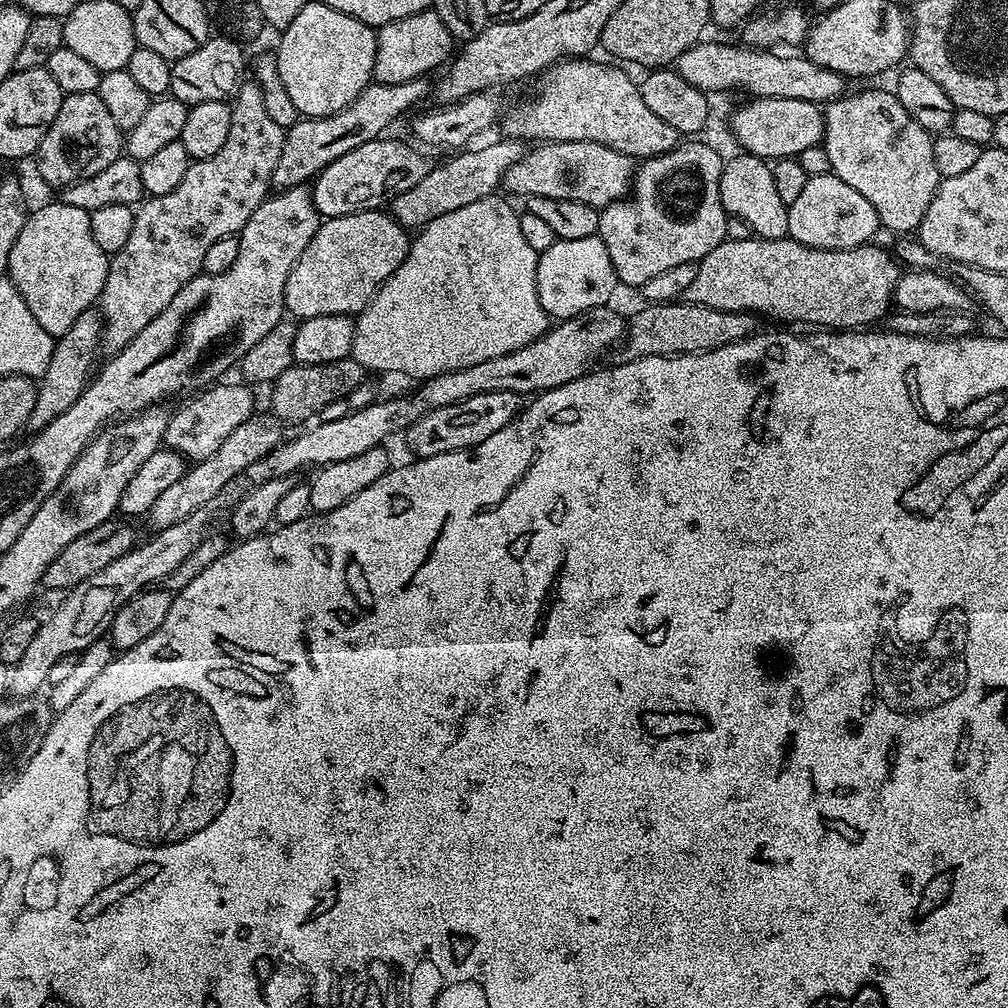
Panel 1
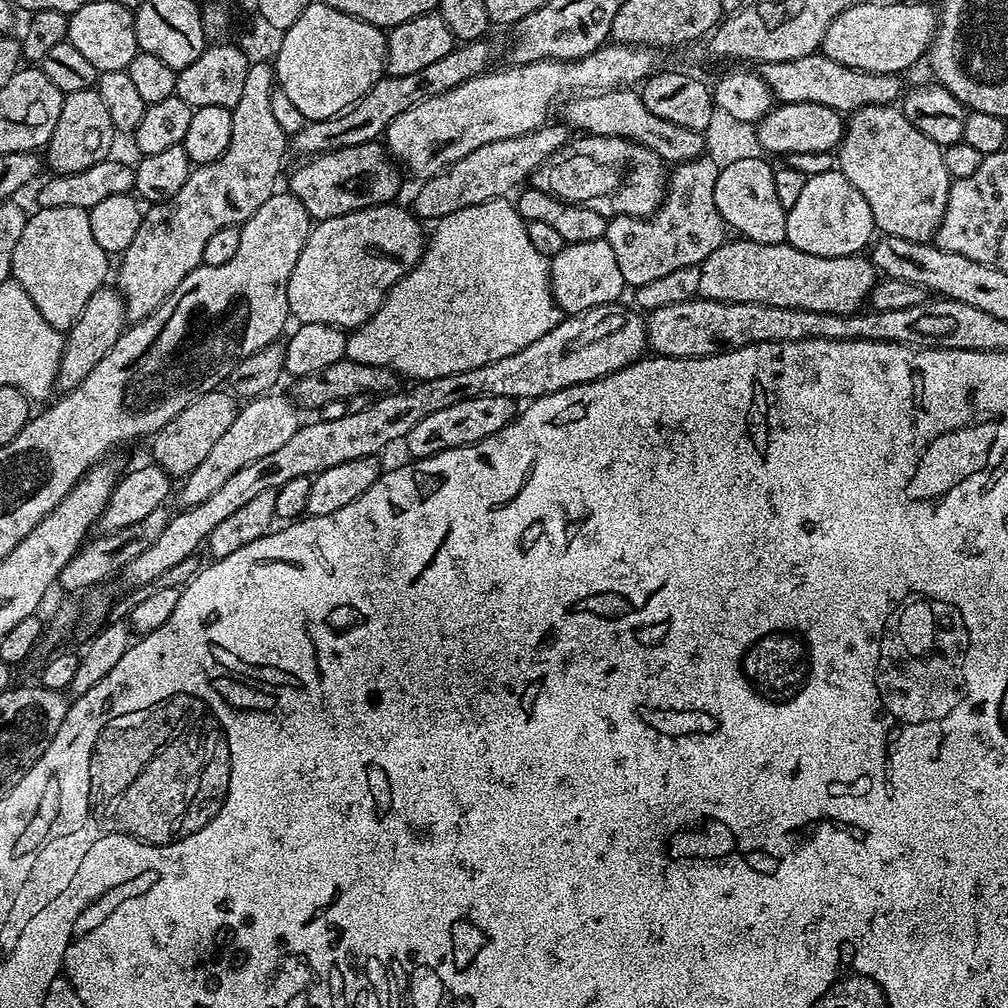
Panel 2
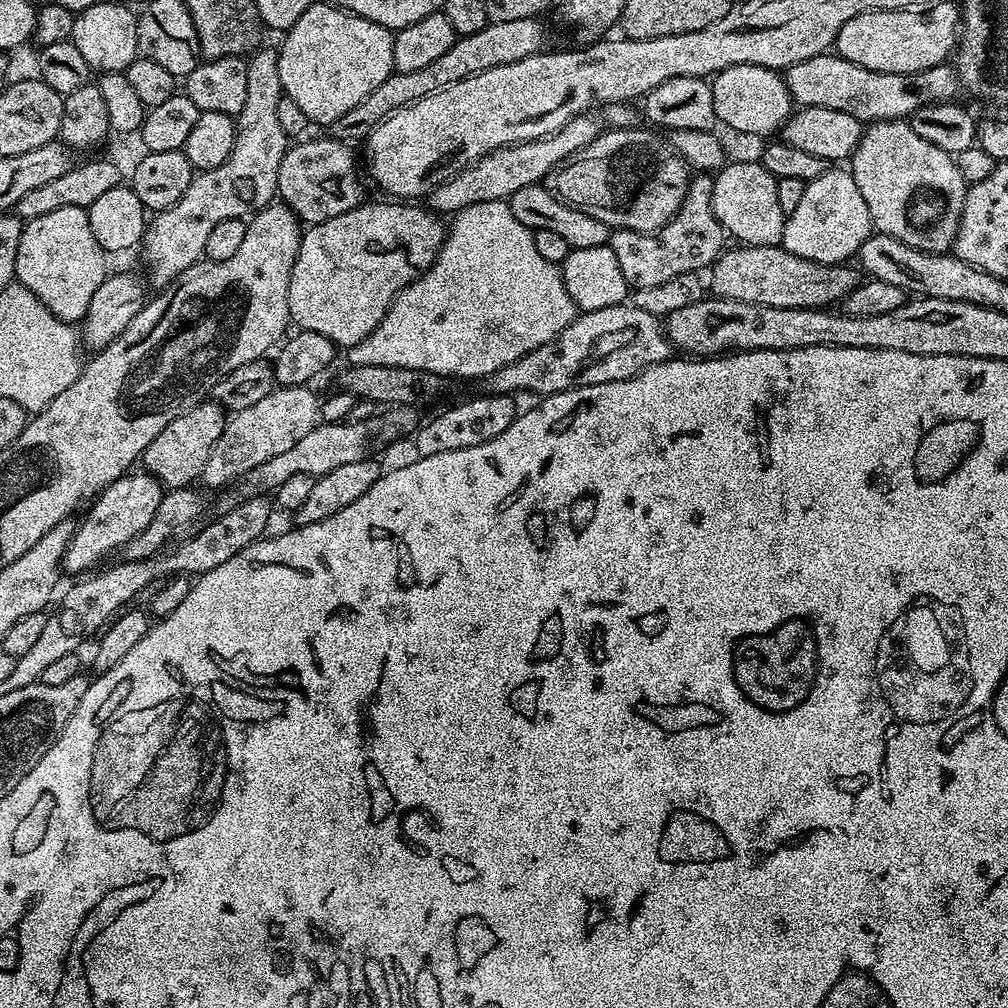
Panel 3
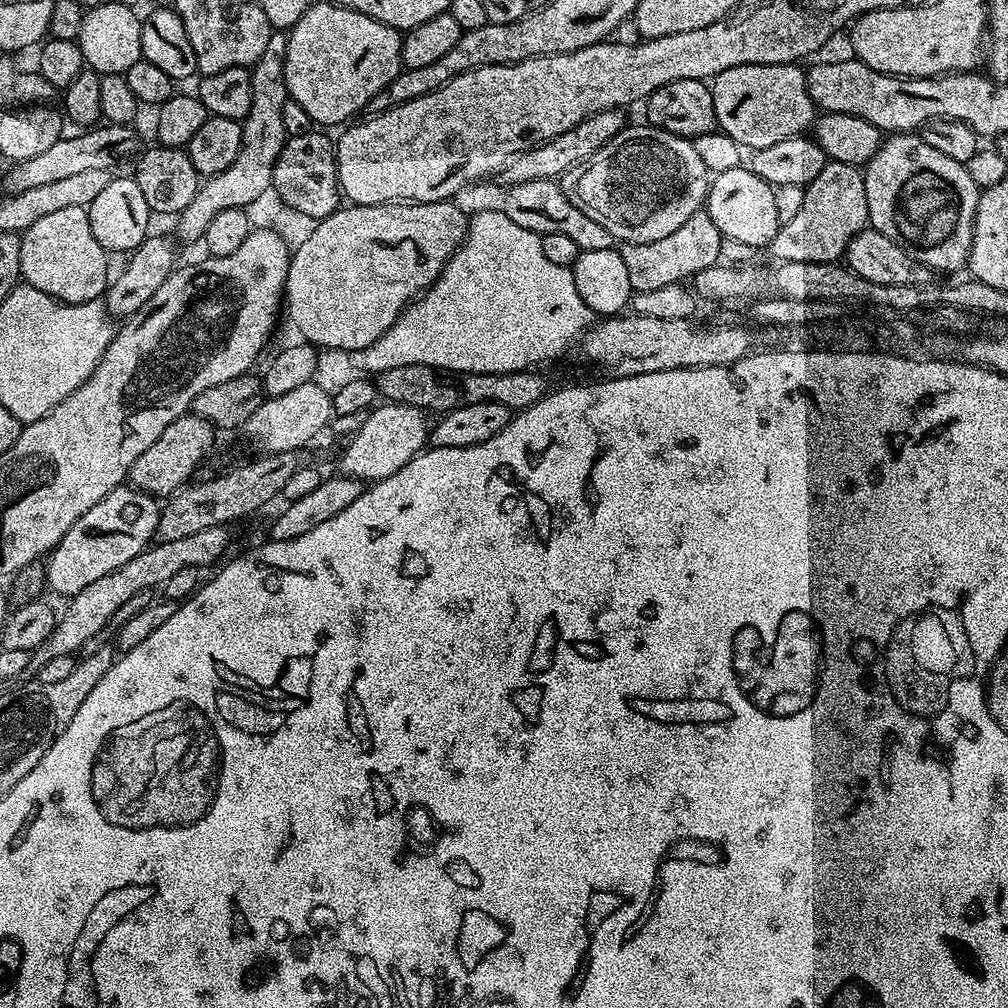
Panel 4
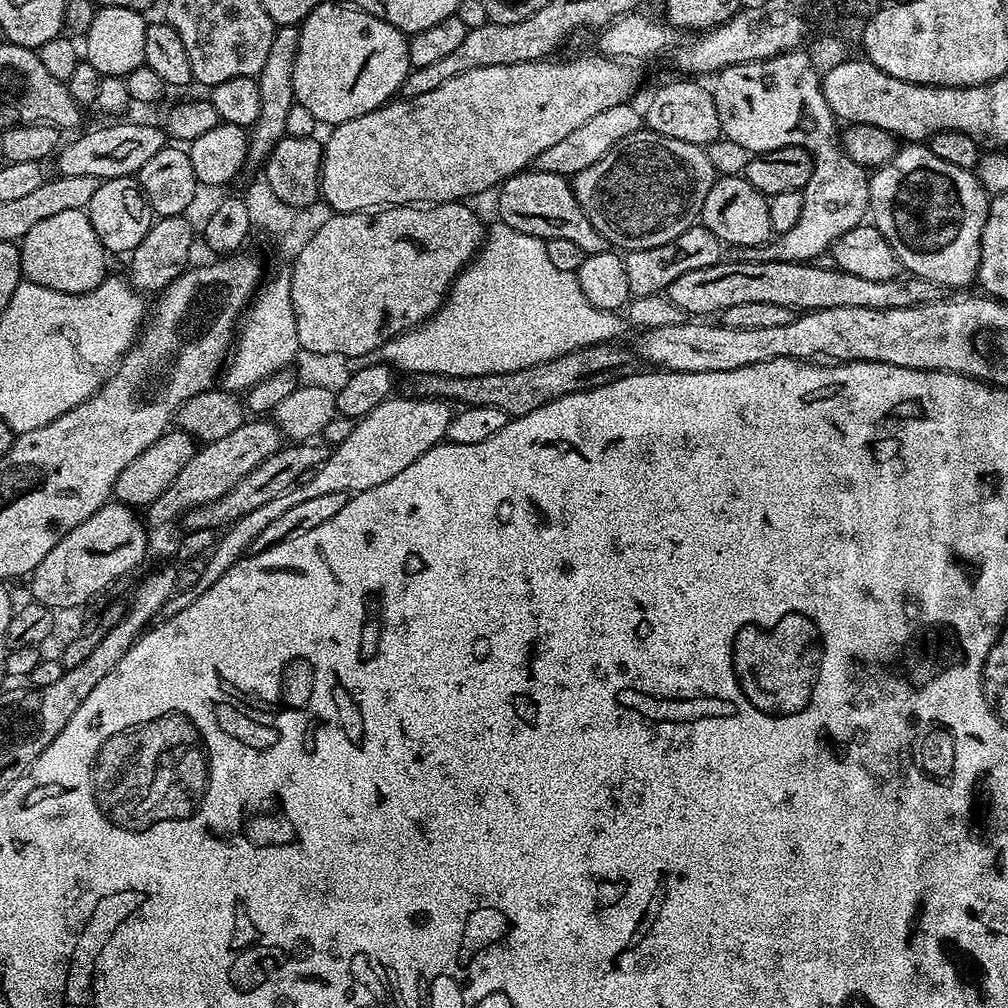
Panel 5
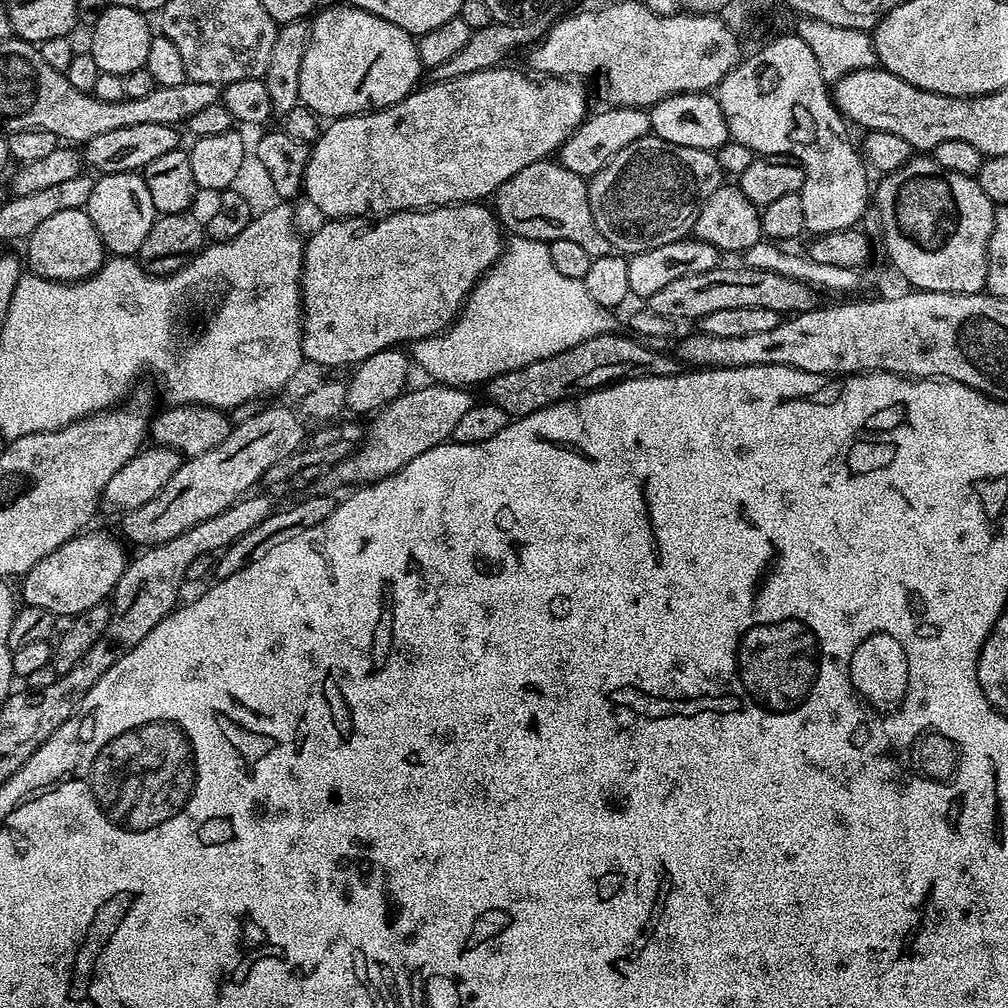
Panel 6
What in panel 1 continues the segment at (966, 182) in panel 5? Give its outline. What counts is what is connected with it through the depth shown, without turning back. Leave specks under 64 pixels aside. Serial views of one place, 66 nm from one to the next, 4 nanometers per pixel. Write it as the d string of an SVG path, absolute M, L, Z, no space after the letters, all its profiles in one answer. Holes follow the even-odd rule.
M889 89L852 90L847 95L850 102L846 102L846 110L850 114L858 108L858 118L846 118L846 136L824 136L822 141L830 154L831 175L842 178L846 186L854 186L874 206L885 229L900 232L896 234L915 233L942 179L934 164L933 133L919 126Z

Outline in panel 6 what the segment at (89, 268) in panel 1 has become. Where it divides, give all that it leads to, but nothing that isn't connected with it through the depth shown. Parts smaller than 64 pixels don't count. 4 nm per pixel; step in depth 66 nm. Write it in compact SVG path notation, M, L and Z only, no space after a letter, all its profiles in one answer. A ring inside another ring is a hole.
M79 208L78 210L58 210L58 214L53 214L52 217L46 218L46 222L41 222L38 226L38 230L34 230L31 236L27 237L26 244L28 244L28 260L26 256L26 264L28 264L33 273L37 276L41 276L42 278L46 278L47 280L63 280L65 282L75 282L78 280L85 280L87 276L92 276L98 271L98 269L103 266L106 259L106 249L104 243L102 242L102 238L98 234L98 230L94 230L94 222L90 222L90 218L88 217L87 211L83 208Z

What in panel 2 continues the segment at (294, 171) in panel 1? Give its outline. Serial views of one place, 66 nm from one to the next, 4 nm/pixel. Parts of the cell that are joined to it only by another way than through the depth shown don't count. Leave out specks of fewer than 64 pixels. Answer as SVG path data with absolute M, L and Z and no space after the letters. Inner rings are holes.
M481 38L453 46L446 58L438 58L438 62L417 70L415 74L385 75L347 112L341 112L334 118L307 121L304 128L291 137L291 151L304 156L300 158L311 158L321 156L323 152L342 150L346 146L373 143L377 138L383 137L390 122L394 122L398 114L406 114L410 106L418 106L418 102L426 98L437 96L446 90L454 90L454 86L487 71L491 65L488 63L496 56L496 48L490 41L491 39Z

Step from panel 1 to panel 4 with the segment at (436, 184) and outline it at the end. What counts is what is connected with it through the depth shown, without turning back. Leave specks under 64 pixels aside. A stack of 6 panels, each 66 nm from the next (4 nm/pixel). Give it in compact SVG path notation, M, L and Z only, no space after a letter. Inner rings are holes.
M618 108L602 110L582 122L578 122L570 130L566 130L566 134L558 134L558 138L550 138L544 144L527 148L525 152L517 152L515 156L508 159L502 176L508 179L509 185L538 182L539 180L556 180L563 176L566 170L578 166L586 158L590 158L590 154L602 150L602 146L606 146L606 142L610 142L610 138L614 138L614 134L621 132L626 127L624 114Z

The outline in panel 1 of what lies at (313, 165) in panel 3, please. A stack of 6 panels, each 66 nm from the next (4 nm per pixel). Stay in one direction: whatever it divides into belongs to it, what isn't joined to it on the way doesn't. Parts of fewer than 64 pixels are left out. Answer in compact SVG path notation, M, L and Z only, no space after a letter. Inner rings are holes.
M388 139L362 142L362 146L350 150L350 154L342 154L342 158L330 162L330 166L315 176L310 191L321 217L331 218L383 209L398 194L402 194L402 190L410 190L418 186L422 178L426 178L434 166L433 161L428 161L415 143L412 145L404 140Z

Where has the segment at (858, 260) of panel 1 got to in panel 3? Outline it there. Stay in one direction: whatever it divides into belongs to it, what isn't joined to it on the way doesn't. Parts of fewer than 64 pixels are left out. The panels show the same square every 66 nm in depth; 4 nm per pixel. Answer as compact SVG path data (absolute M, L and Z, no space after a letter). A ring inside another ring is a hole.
M732 246L720 253L710 265L710 273L712 272L712 284L710 280L710 292L713 297L721 300L741 300L742 302L750 302L751 304L761 304L762 306L778 306L779 308L820 308L827 309L829 306L839 305L841 298L846 294L850 294L858 283L856 277L857 269L844 264L819 264L818 262L810 262L806 258L798 258L794 254L790 254L783 246L771 248L770 246Z

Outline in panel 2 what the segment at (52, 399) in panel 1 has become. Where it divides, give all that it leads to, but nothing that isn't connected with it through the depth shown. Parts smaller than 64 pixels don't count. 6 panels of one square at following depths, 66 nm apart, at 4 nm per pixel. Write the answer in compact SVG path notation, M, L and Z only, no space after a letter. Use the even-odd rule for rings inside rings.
M105 286L94 294L90 294L90 302L78 314L74 326L68 329L64 338L64 349L62 358L58 366L58 375L56 375L56 388L61 393L74 390L106 358L110 346L118 342L118 338L124 333L126 327L126 313L124 311L124 298L115 287Z

